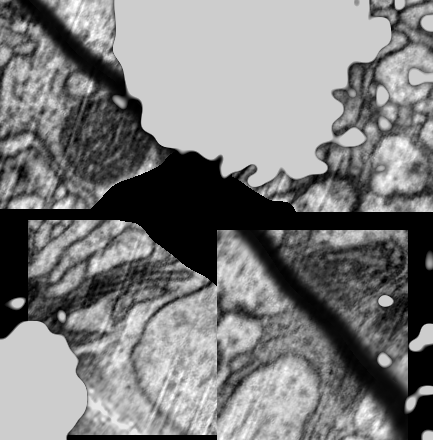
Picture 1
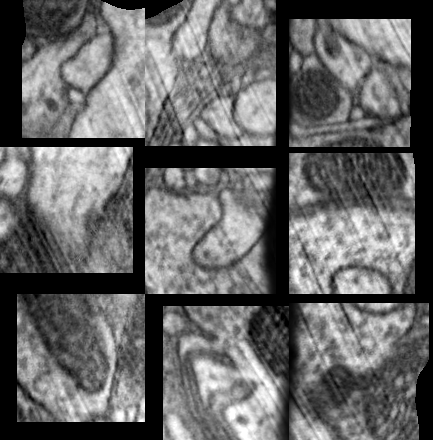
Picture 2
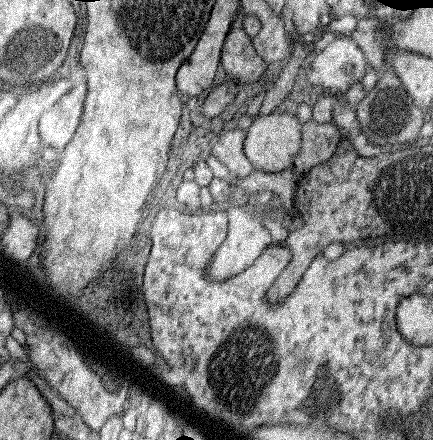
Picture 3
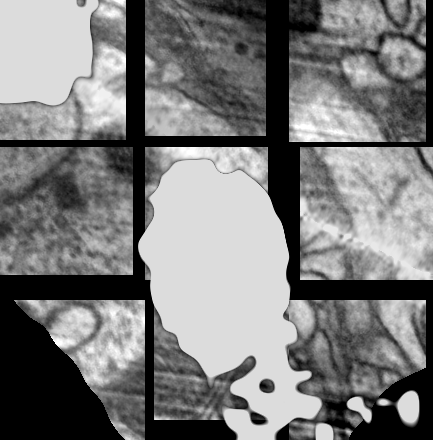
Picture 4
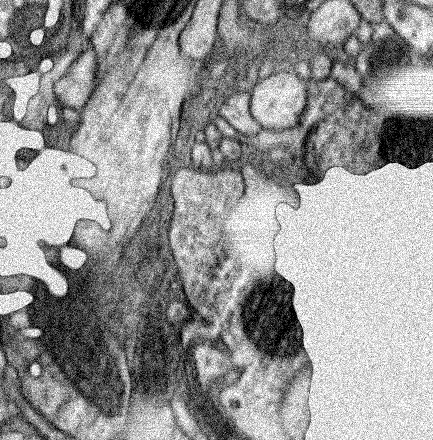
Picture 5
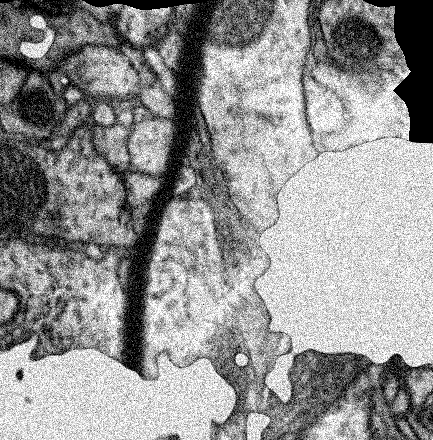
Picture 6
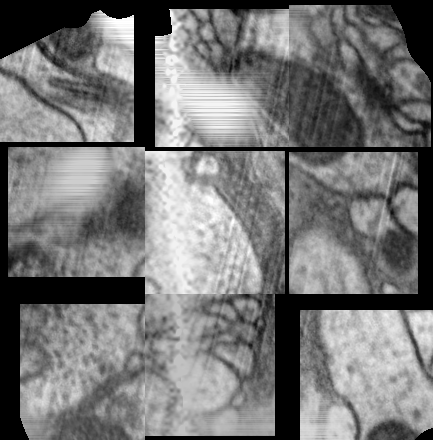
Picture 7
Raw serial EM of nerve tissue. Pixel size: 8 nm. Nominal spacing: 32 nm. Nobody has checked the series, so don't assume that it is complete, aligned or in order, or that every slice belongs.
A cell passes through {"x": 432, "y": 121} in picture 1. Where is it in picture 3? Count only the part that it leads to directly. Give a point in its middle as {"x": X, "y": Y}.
{"x": 324, "y": 109}

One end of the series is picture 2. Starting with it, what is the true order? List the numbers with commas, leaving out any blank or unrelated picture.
2, 5, 3, 4, 6, 7, 1

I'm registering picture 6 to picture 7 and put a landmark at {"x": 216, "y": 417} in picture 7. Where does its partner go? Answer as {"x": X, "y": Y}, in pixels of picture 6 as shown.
{"x": 153, "y": 114}

